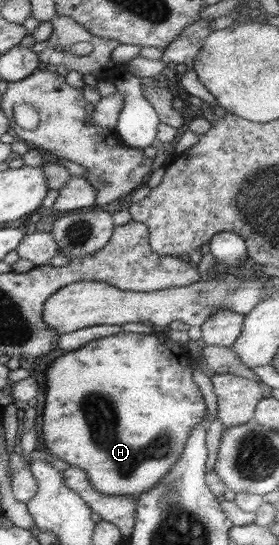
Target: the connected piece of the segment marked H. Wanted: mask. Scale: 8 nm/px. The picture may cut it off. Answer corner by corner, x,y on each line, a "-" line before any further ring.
121,331
56,357
45,371
44,448
69,466
85,471
89,484
102,494
137,498
151,489
179,460
191,428
206,417
204,399
192,381
191,369
179,365
174,348
169,350
159,335

